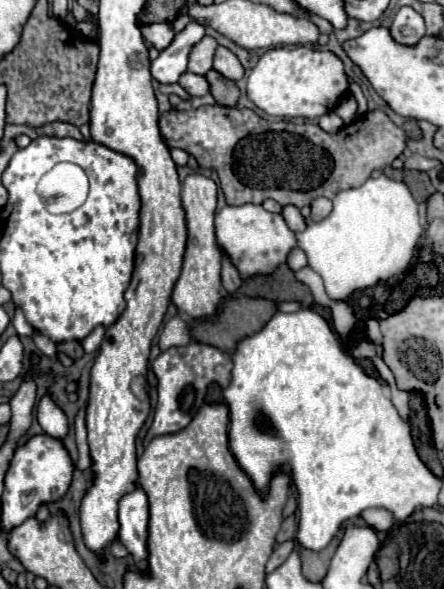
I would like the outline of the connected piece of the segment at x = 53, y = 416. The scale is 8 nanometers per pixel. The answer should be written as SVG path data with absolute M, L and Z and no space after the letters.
M45 395L41 401L39 401L39 415L37 415L37 421L39 425L43 427L43 431L51 437L57 437L57 439L63 439L67 435L67 417L65 413Z

